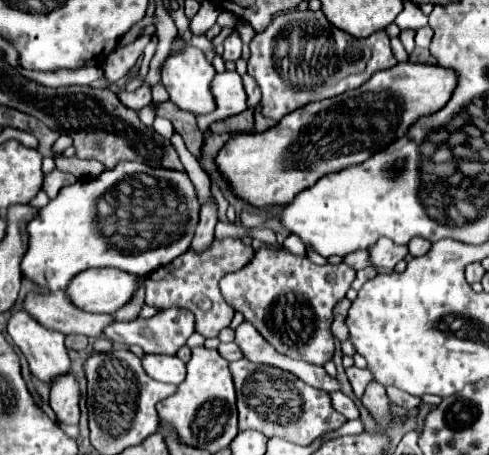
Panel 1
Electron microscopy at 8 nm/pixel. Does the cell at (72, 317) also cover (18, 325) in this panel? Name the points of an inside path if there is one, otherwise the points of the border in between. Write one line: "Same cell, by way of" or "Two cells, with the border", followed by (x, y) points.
Two cells, with the border (24, 310), (35, 320), (38, 320), (39, 324), (42, 324), (45, 328), (50, 328), (66, 335)

